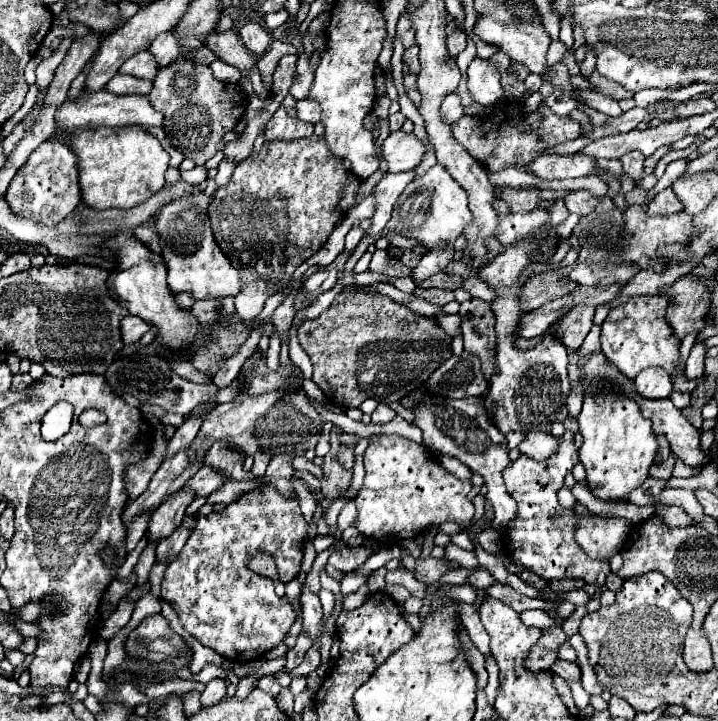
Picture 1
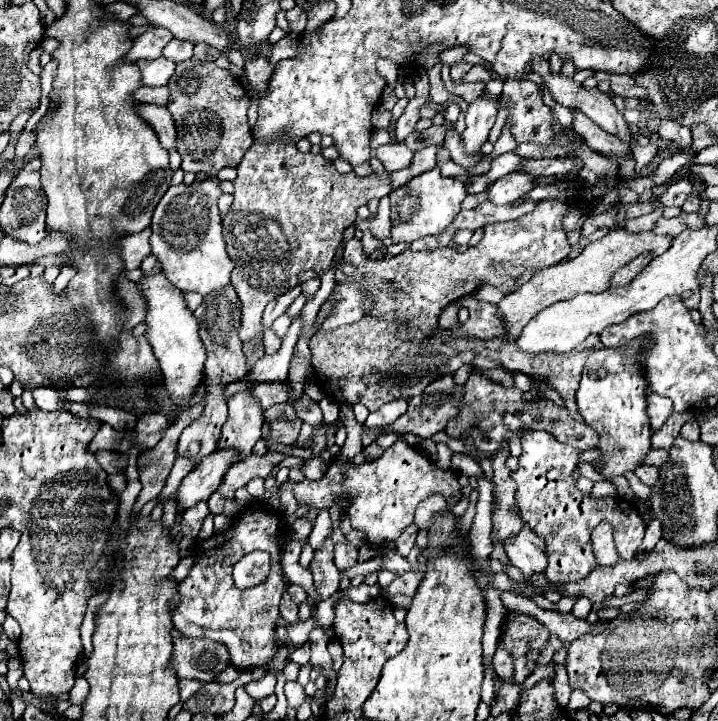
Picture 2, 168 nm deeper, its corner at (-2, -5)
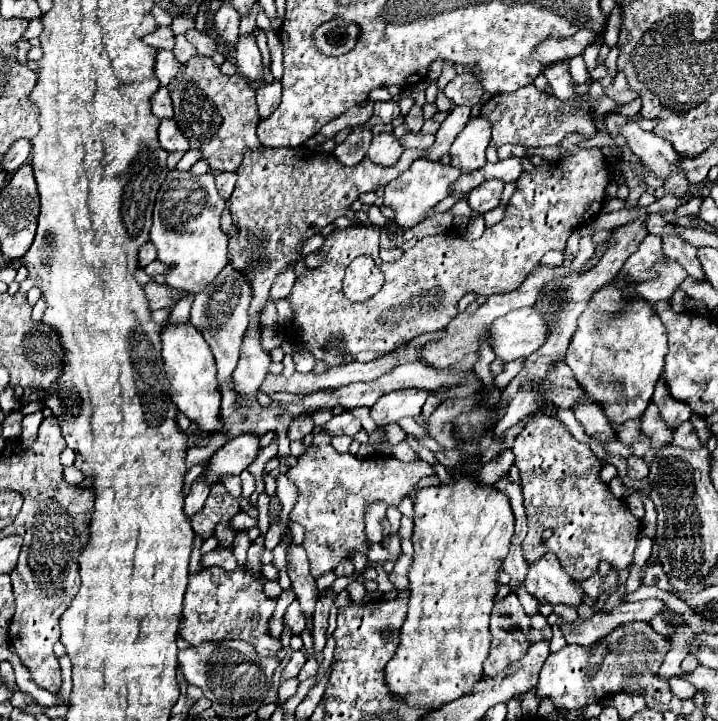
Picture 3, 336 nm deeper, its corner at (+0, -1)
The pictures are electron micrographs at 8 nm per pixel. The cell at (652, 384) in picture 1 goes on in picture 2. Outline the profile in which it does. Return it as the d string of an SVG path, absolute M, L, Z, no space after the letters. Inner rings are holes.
M648 392L648 416L650 416L652 432L656 432L670 414L672 414L672 400L668 400L660 394Z

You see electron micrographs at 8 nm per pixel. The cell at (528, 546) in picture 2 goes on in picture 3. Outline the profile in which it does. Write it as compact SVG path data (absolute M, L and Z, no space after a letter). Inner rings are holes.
M546 552L546 556L528 564L524 586L534 598L538 598L538 602L578 606L584 596L582 588L578 588L574 580L562 572L558 558L552 552Z

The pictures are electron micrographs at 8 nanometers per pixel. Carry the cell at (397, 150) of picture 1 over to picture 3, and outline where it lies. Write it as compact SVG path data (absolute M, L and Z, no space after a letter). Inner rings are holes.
M378 134L372 138L372 144L366 156L380 166L394 166L402 152L404 148L400 146L398 138L394 138L392 134Z

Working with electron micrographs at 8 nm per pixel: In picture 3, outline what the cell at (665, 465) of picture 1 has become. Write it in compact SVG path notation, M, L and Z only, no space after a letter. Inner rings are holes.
M630 456L626 458L626 462L628 462L628 476L632 480L644 480L648 476L648 464L642 458Z

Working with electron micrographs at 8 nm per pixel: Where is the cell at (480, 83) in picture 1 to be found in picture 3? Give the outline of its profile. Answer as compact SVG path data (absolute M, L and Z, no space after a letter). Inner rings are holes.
M470 118L450 148L452 166L460 168L462 172L482 168L482 164L486 164L488 142L490 142L490 120Z

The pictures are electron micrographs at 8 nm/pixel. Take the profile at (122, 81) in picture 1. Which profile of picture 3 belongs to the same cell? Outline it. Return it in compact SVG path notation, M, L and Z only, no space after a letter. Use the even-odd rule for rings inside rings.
M158 88L152 96L152 112L158 118L172 116L172 102L170 102L170 92L168 88Z

